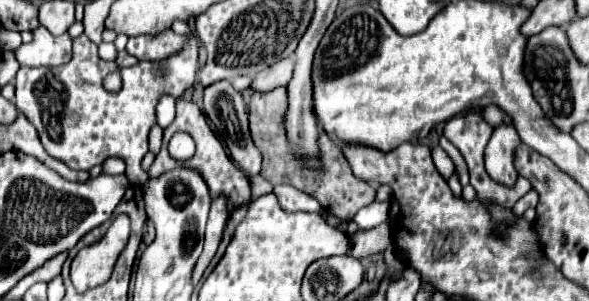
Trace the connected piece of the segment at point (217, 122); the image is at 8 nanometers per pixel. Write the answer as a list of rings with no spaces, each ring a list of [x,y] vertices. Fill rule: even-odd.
[[[218,81],[218,83],[212,83],[210,87],[204,87],[204,95],[202,95],[202,107],[204,107],[204,113],[206,117],[214,123],[216,131],[220,133],[220,137],[224,139],[228,151],[230,151],[230,157],[234,159],[234,163],[248,175],[256,175],[260,173],[260,161],[262,161],[262,155],[260,151],[254,147],[254,141],[250,139],[250,129],[248,129],[248,109],[246,109],[246,103],[244,103],[244,97],[240,91],[236,91],[232,87],[230,81]]]

